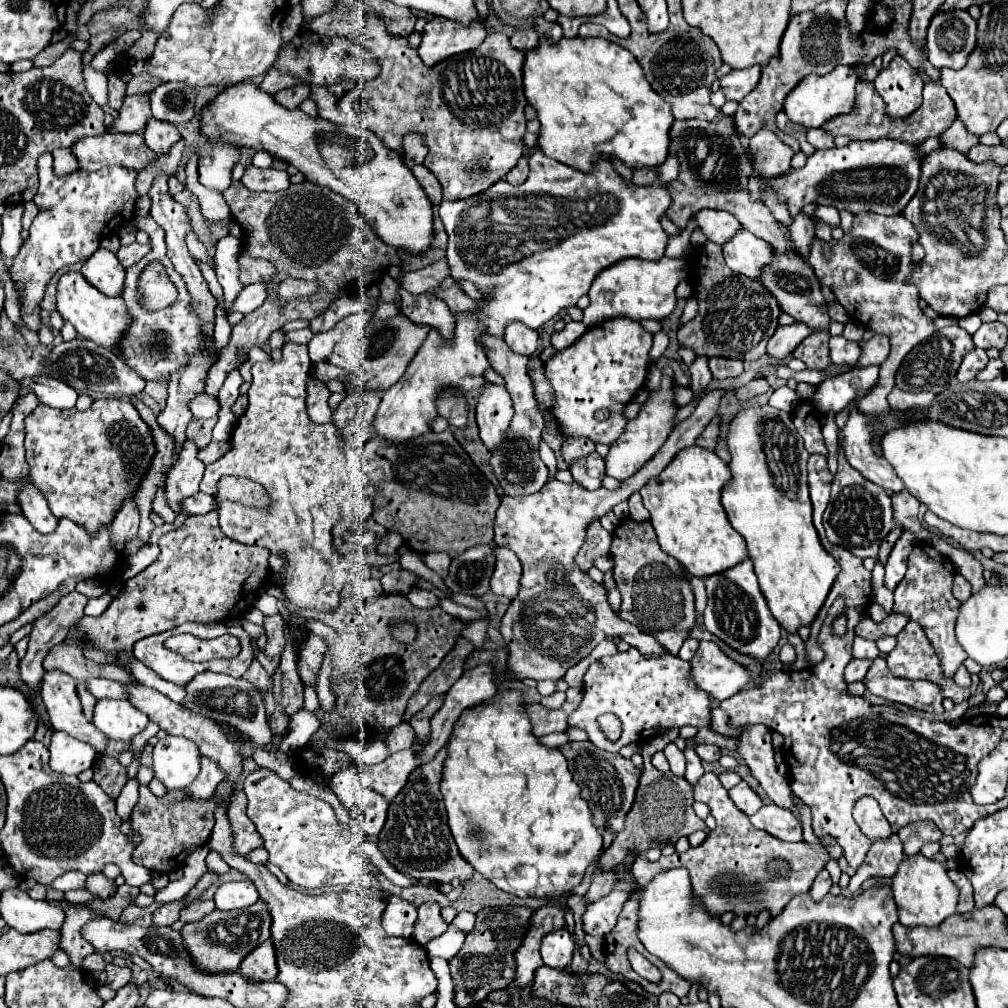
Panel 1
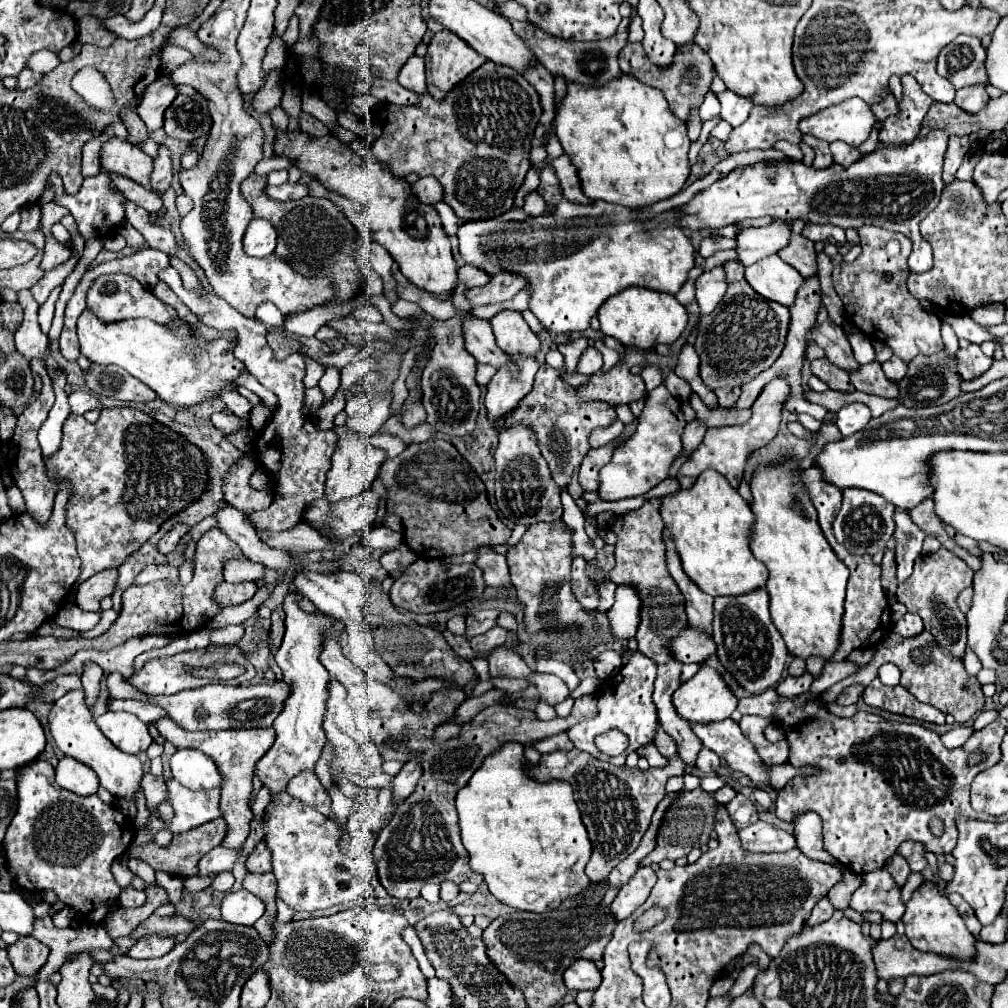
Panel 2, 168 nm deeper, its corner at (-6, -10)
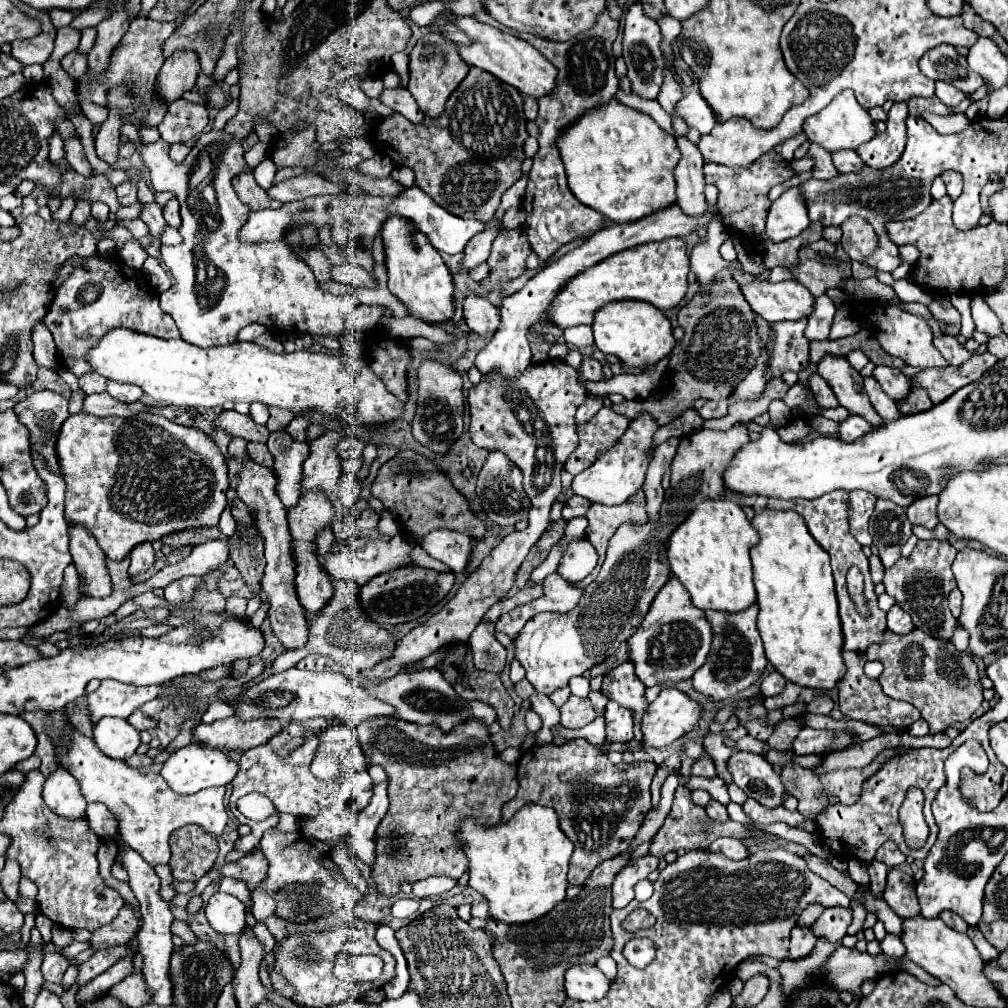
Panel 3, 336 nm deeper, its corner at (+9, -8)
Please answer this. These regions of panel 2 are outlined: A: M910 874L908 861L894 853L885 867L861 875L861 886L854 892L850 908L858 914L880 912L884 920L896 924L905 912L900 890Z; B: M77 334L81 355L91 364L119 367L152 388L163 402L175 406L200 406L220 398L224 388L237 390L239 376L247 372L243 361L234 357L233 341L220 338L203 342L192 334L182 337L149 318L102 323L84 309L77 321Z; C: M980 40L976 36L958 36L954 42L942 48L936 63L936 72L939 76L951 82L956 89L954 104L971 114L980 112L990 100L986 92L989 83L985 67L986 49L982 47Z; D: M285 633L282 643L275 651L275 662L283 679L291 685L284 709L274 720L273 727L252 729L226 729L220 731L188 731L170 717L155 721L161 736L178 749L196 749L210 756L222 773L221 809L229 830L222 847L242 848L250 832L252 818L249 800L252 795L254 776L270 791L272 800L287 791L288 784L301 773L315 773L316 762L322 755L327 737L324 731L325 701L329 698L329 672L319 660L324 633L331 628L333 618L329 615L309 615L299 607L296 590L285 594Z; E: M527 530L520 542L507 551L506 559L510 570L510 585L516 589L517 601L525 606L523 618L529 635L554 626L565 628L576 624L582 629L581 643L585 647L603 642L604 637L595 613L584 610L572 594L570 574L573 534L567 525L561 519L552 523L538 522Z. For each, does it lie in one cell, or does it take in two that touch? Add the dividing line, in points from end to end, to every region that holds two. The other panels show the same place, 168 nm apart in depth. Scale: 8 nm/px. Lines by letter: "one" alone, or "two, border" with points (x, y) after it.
A: two, border (885, 866), (885, 869), (900, 889)
B: one
C: two, border (985, 87), (982, 84), (973, 84), (956, 89)
D: two, border (273, 726), (275, 732), (274, 741), (254, 765), (254, 775)
E: one

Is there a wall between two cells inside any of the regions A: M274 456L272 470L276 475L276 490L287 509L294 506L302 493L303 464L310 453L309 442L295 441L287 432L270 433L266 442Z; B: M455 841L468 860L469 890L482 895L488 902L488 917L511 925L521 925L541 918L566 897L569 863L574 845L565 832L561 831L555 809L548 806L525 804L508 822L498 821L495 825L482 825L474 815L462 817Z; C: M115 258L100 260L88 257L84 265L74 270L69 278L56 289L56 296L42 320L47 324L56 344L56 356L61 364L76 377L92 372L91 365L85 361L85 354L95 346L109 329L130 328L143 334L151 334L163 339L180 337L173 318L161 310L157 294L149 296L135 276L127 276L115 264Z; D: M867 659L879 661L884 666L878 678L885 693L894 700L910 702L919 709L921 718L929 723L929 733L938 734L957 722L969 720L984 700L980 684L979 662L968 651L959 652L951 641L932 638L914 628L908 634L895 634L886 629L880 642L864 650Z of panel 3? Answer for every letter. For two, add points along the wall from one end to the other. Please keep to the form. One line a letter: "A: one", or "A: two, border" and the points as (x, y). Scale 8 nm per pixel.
A: one
B: one
C: one
D: one

